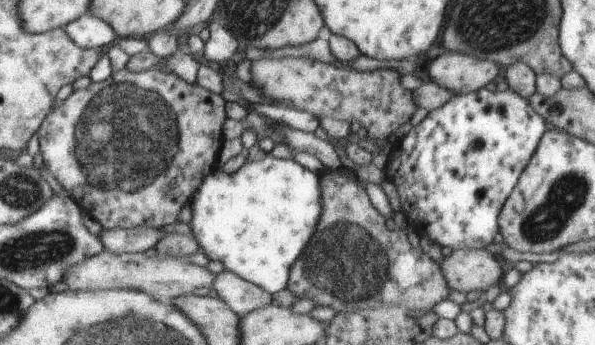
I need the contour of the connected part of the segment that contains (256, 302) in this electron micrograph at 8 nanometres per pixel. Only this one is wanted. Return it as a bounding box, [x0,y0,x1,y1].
[212,271,272,317]

